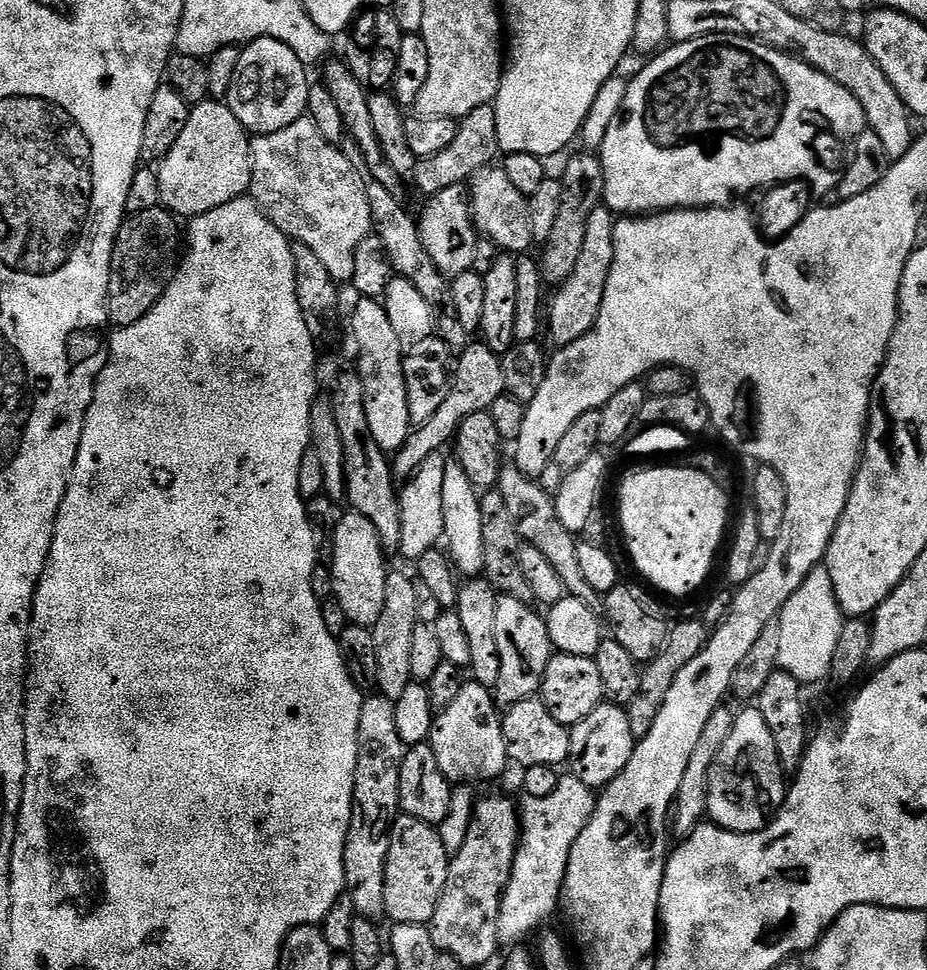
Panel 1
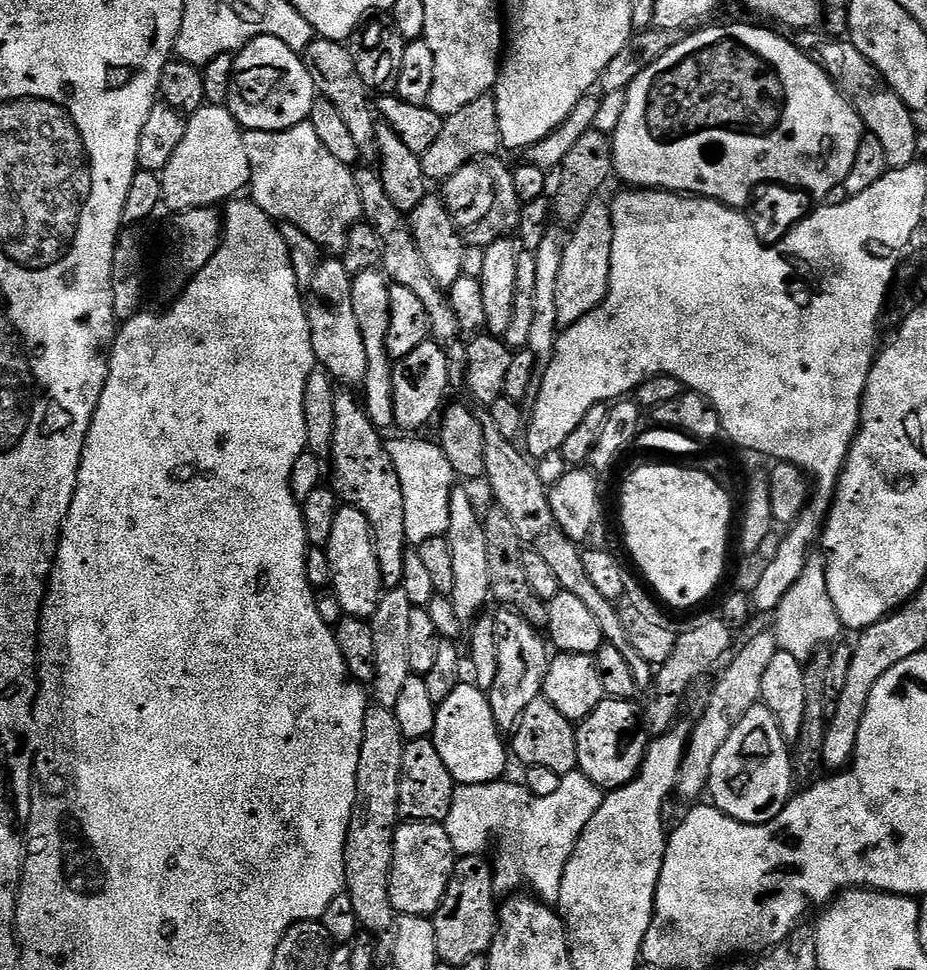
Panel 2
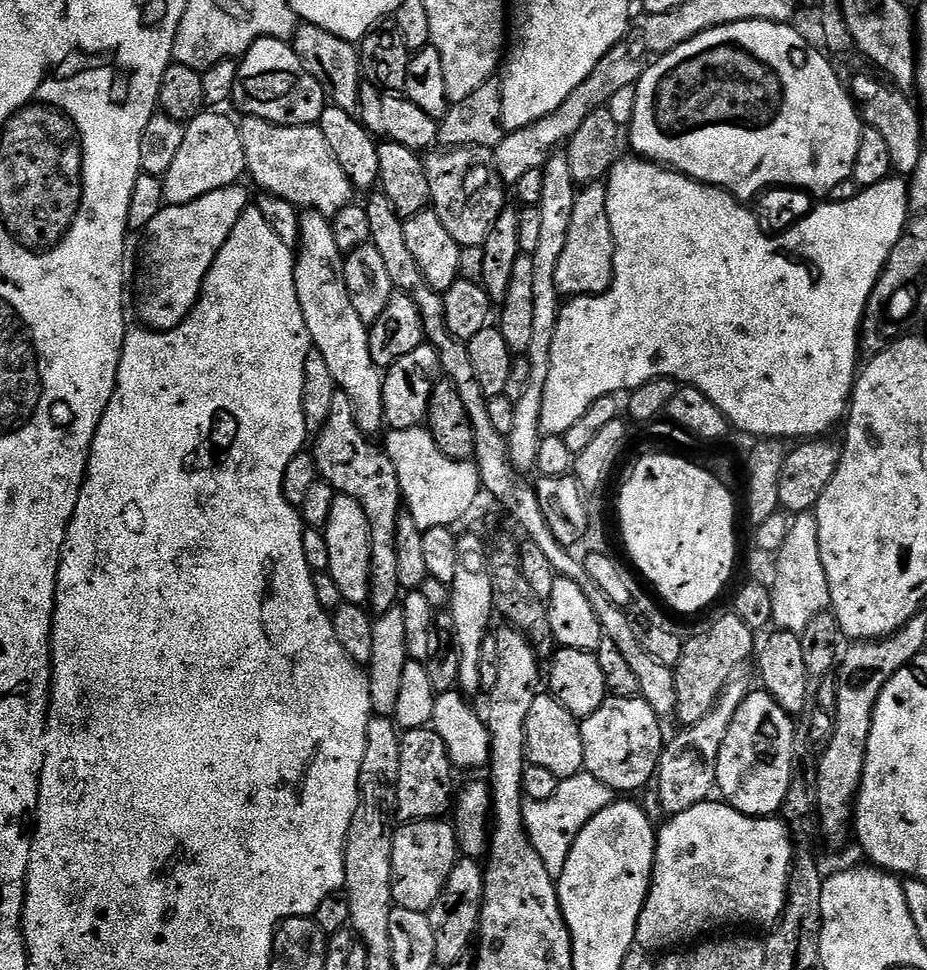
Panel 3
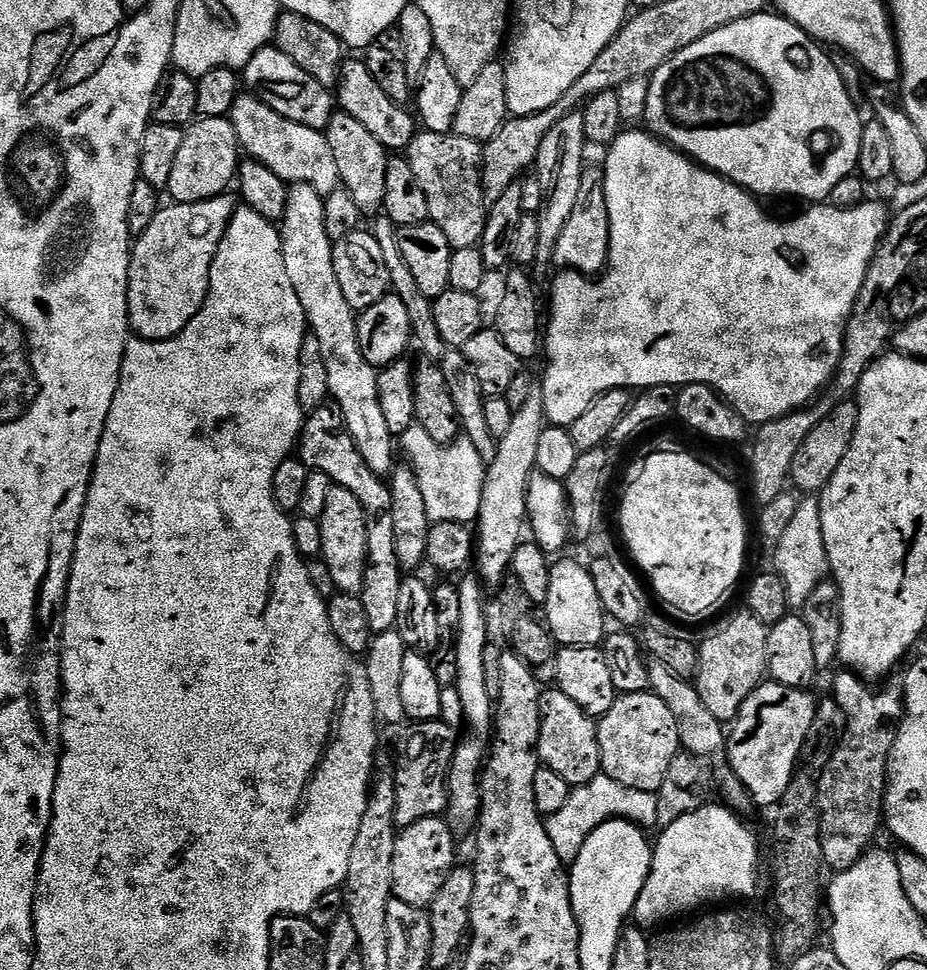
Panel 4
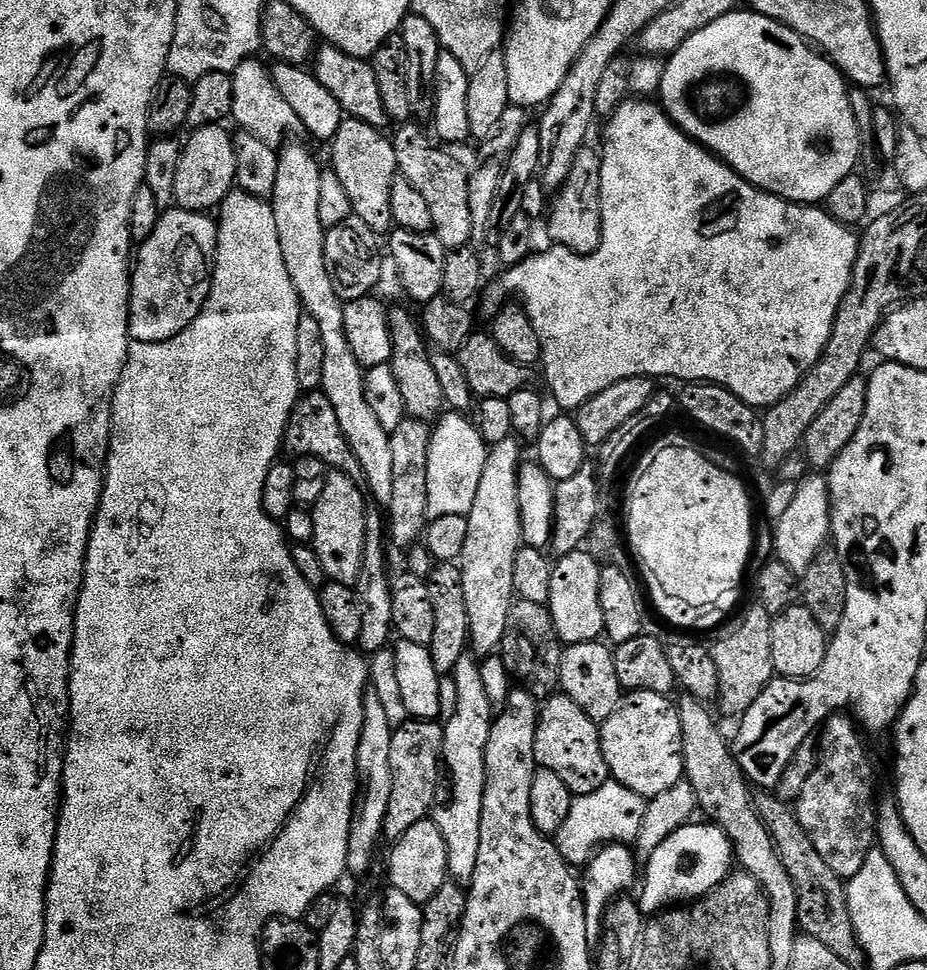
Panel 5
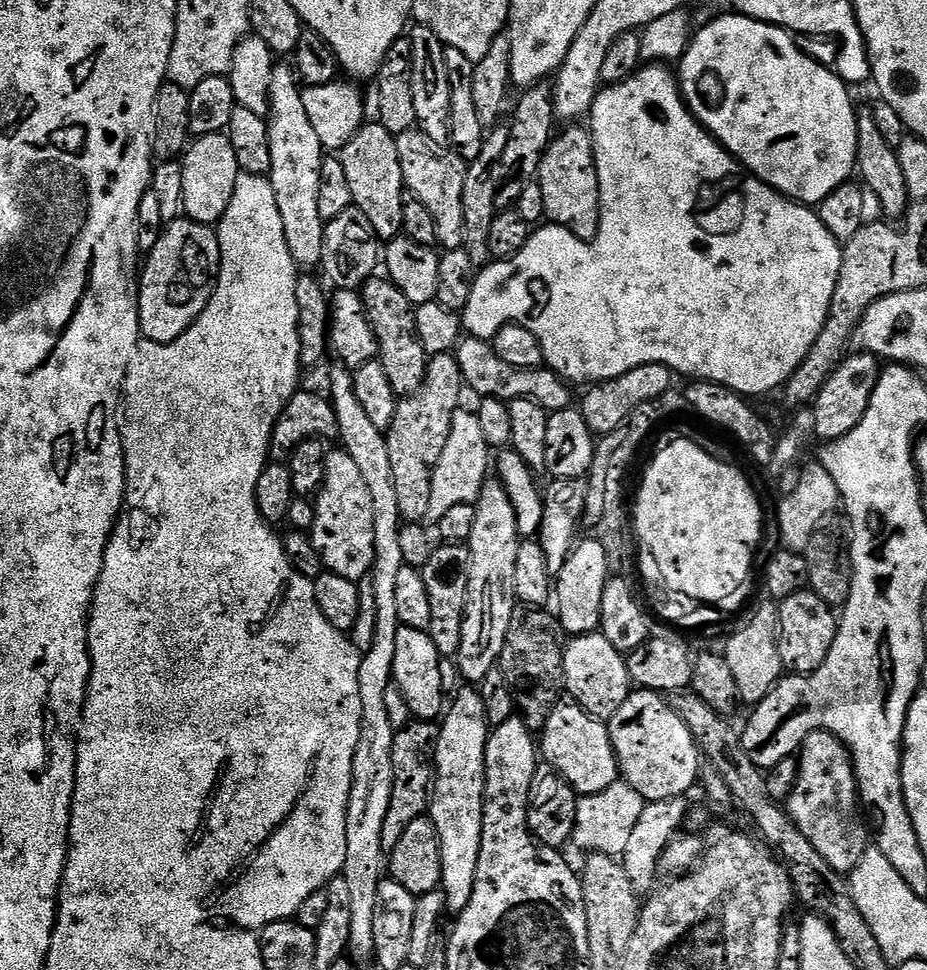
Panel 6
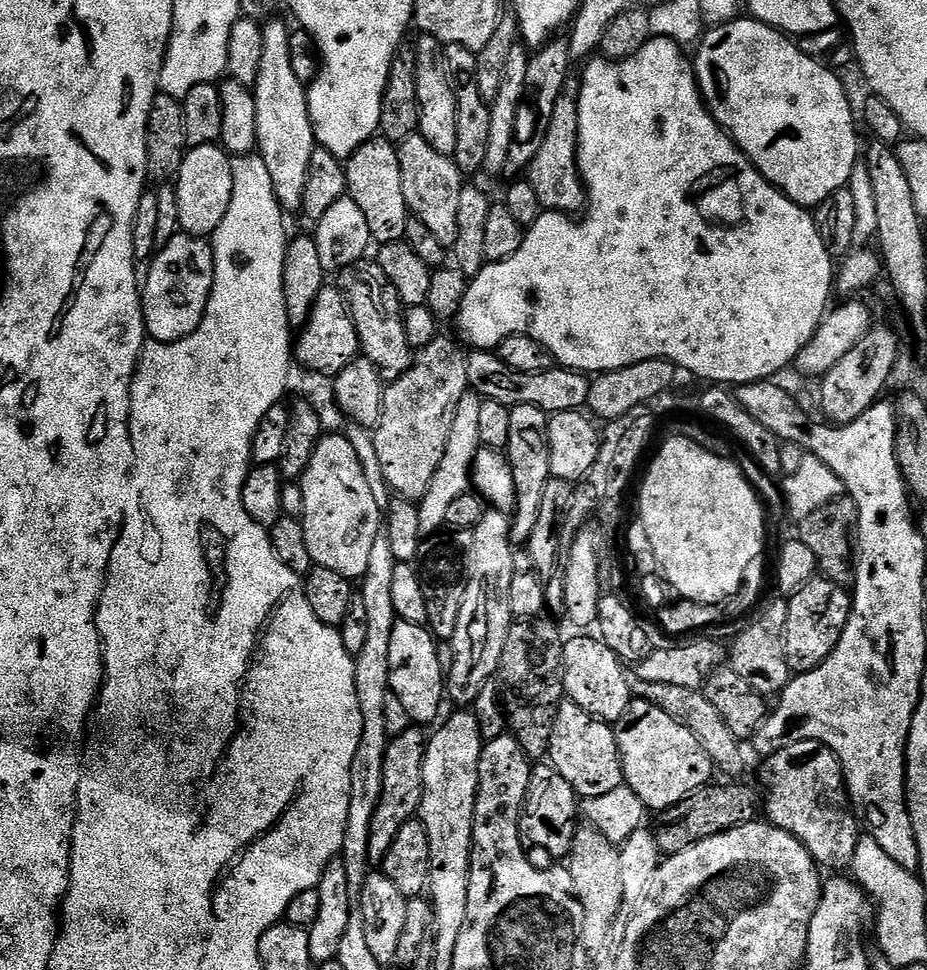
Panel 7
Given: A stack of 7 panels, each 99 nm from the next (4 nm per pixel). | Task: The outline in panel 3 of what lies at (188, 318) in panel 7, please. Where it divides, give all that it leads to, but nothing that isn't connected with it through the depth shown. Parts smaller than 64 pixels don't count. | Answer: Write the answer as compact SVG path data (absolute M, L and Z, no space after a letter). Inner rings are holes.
M237 182L222 190L213 190L194 202L168 204L155 216L154 222L150 222L143 237L144 261L140 264L140 281L136 284L140 291L136 312L143 327L168 332L192 313L206 274L214 258L218 258L218 250L226 246L230 230L238 226L238 218L250 207L248 192L242 185Z

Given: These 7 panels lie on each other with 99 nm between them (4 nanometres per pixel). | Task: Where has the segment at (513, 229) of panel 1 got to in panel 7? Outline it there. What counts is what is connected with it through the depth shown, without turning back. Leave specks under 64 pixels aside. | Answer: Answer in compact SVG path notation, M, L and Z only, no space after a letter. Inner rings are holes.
M414 135L399 141L396 149L398 166L402 166L402 194L406 194L406 206L415 219L426 222L426 227L438 242L455 246L458 242L458 206L466 177L451 156L438 154L422 135Z

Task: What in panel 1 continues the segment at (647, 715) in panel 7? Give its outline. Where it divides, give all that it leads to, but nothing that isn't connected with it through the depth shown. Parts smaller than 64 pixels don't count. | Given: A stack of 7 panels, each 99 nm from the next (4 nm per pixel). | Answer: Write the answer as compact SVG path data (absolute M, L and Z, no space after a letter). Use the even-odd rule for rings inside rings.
M602 702L582 722L578 722L571 729L570 761L571 771L586 786L593 790L603 790L622 770L626 770L626 762L634 754L638 738L630 726L630 718L627 711L621 705Z

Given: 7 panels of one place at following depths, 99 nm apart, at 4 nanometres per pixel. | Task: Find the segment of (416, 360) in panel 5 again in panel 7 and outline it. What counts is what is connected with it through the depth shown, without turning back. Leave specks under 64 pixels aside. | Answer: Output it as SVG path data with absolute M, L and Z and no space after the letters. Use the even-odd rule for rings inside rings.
M365 258L352 265L343 273L342 291L348 307L352 310L354 326L360 339L360 351L363 359L374 362L380 372L381 380L391 382L402 378L410 370L414 359L414 350L408 345L404 329L404 312L398 298L398 290L386 278L379 263Z

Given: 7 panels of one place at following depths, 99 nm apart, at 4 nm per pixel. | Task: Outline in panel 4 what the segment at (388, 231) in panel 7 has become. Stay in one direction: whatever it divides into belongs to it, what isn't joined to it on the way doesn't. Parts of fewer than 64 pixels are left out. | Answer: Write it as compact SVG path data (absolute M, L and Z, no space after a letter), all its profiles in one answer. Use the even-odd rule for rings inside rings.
M341 111L330 118L326 135L330 150L334 150L340 183L348 191L350 198L354 198L361 217L375 218L381 215L386 198L386 166L390 159L388 149L382 146L382 142L378 142L378 138L371 136L366 126L361 126L357 120L350 118L350 114Z

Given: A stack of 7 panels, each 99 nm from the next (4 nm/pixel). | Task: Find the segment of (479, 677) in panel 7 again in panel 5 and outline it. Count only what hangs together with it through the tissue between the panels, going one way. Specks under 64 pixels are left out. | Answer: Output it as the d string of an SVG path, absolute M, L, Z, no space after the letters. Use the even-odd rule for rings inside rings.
M516 438L489 447L486 470L482 470L482 482L478 482L478 494L467 517L470 530L466 533L466 550L462 550L458 561L462 570L466 614L470 618L470 648L480 658L493 655L499 649L506 634L506 618L514 603L514 558L518 558L518 550L522 546L522 522L518 506L518 474L522 463L520 447L521 441Z

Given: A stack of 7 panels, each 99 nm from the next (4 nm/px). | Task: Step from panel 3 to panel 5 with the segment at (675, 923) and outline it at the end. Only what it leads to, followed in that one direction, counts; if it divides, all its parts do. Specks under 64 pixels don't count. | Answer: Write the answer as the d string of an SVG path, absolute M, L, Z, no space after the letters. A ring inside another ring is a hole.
M690 822L670 834L670 838L666 838L666 842L662 842L662 846L658 846L646 861L645 868L648 869L642 872L644 889L638 895L641 912L660 914L669 906L701 899L708 892L713 892L733 871L734 845L729 842L728 835L715 822L696 823Z

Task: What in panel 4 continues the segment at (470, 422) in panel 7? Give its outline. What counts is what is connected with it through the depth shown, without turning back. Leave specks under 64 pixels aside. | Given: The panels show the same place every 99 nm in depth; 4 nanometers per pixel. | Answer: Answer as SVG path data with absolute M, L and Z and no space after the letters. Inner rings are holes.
M418 423L399 437L399 447L408 455L407 463L418 478L418 490L426 501L426 514L433 524L438 522L458 522L471 525L482 506L482 486L486 465L482 454L474 450L474 442L467 438L457 438L450 444L439 444L422 430Z

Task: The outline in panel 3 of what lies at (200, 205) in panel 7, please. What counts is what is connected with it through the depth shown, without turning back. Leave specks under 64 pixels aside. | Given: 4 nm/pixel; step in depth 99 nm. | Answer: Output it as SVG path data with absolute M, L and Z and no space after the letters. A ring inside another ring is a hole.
M205 110L193 120L187 121L186 138L182 142L182 147L178 150L178 155L174 158L174 163L170 165L170 170L163 176L164 199L168 204L185 204L194 202L202 198L202 194L211 194L213 190L222 190L226 186L237 183L245 175L244 151L242 150L242 138L237 121L231 120L228 116L223 116L220 110Z

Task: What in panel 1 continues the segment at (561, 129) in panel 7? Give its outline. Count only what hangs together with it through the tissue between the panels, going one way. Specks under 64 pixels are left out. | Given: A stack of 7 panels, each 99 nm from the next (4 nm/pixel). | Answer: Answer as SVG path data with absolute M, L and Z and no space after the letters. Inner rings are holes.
M601 206L590 214L590 222L586 225L586 243L582 245L582 255L574 266L574 274L566 278L566 282L555 289L556 297L552 300L552 317L547 317L546 332L552 335L553 345L563 346L570 342L578 342L582 334L586 334L595 326L600 317L600 307L606 298L606 282L610 278L610 266L614 262L614 226L617 217L611 208Z

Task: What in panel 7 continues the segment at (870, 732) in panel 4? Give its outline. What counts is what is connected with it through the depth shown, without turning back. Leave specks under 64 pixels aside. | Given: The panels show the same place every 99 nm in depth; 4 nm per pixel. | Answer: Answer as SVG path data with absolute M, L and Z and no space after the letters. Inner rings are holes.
M799 738L793 740L793 744L785 743L775 754L767 757L762 764L764 784L768 787L768 796L766 792L767 823L794 834L802 843L807 844L808 852L816 859L816 863L821 869L847 869L851 865L854 850L860 841L862 824L857 813L856 816L852 813L854 805L848 795L848 783L844 780L844 767L840 765L840 760L834 754L834 750L830 750L830 746L817 740Z

